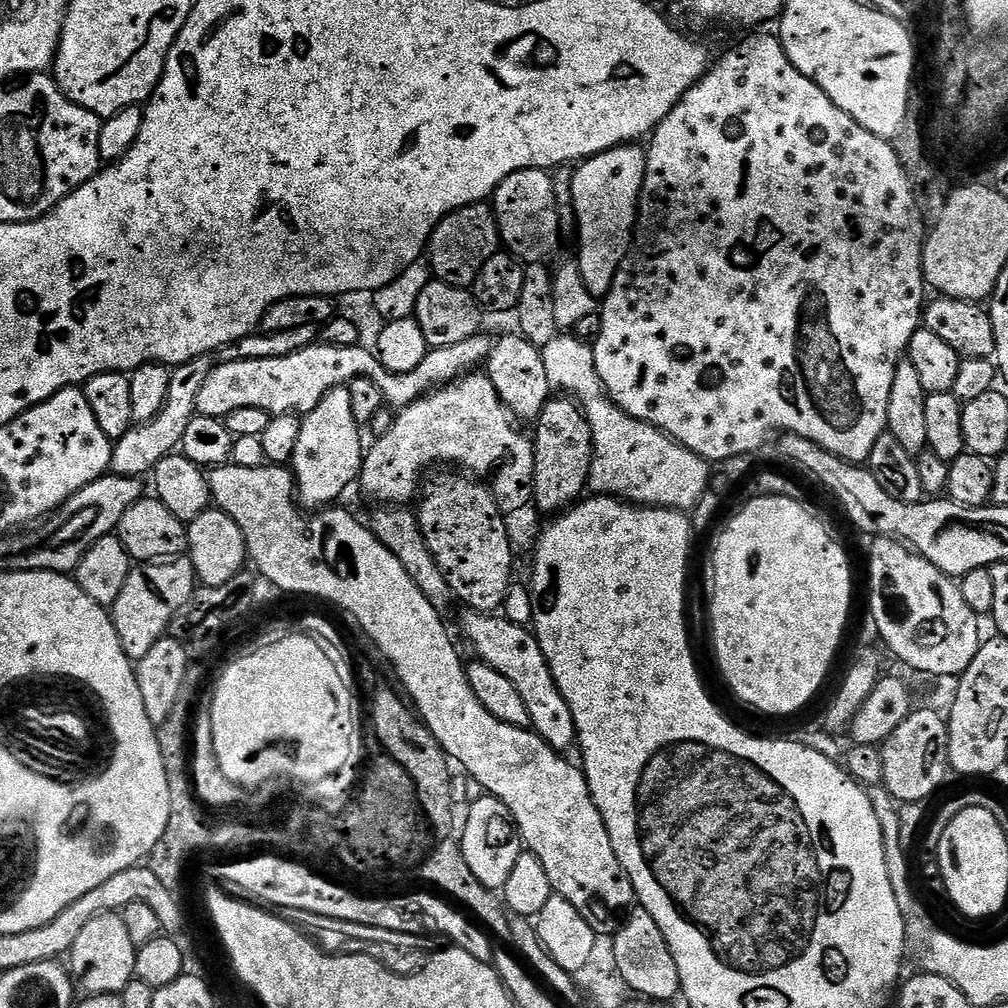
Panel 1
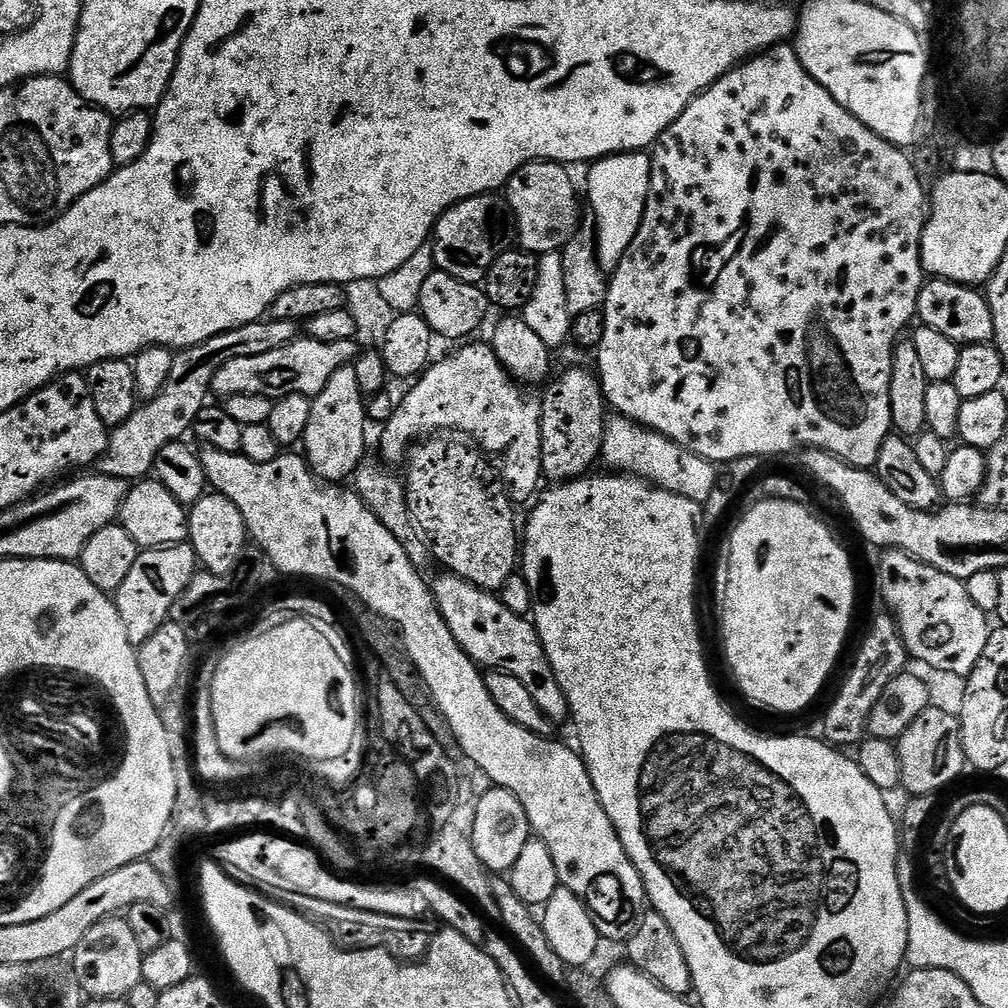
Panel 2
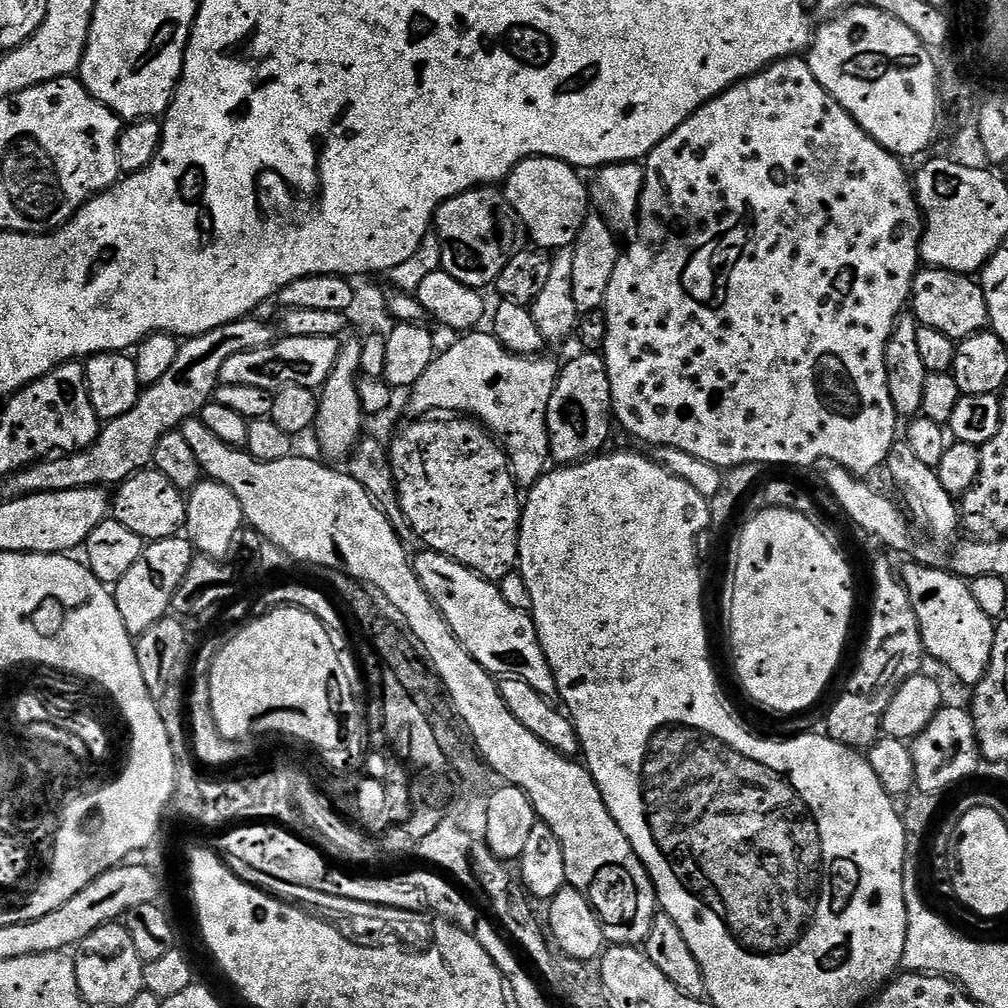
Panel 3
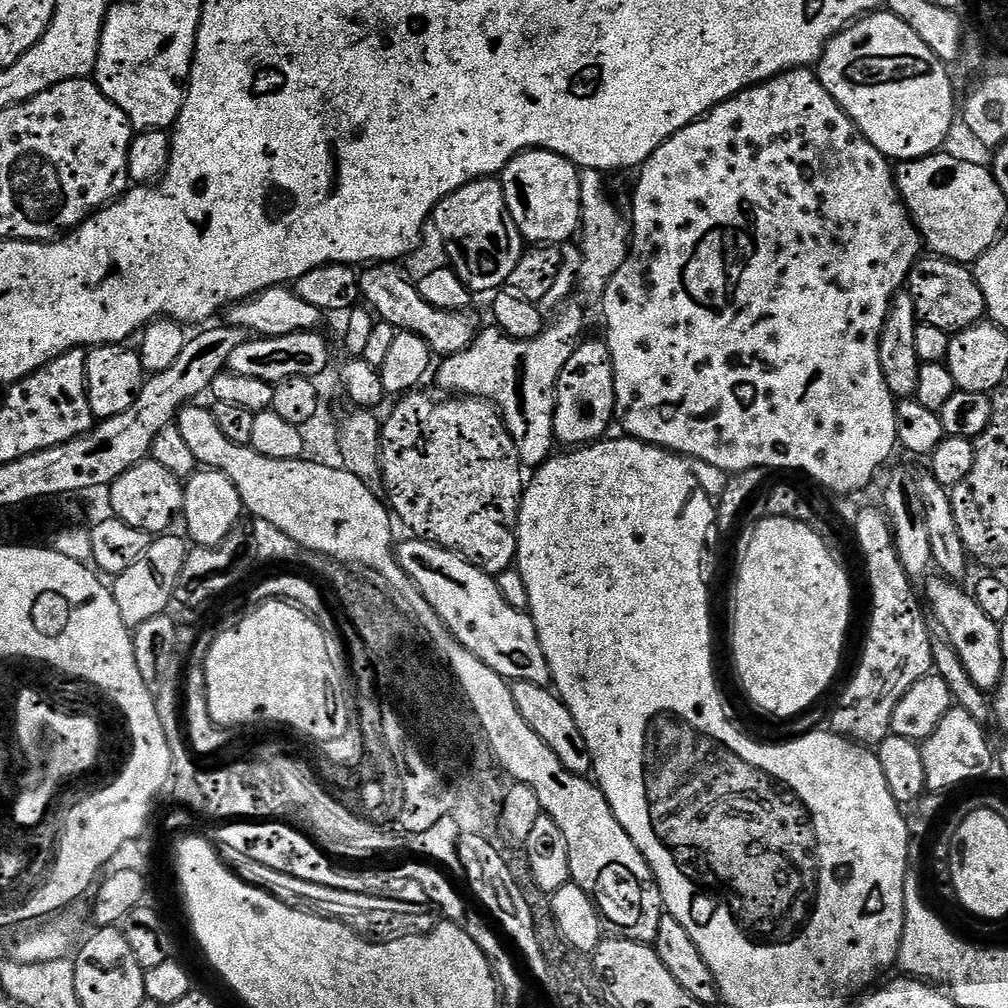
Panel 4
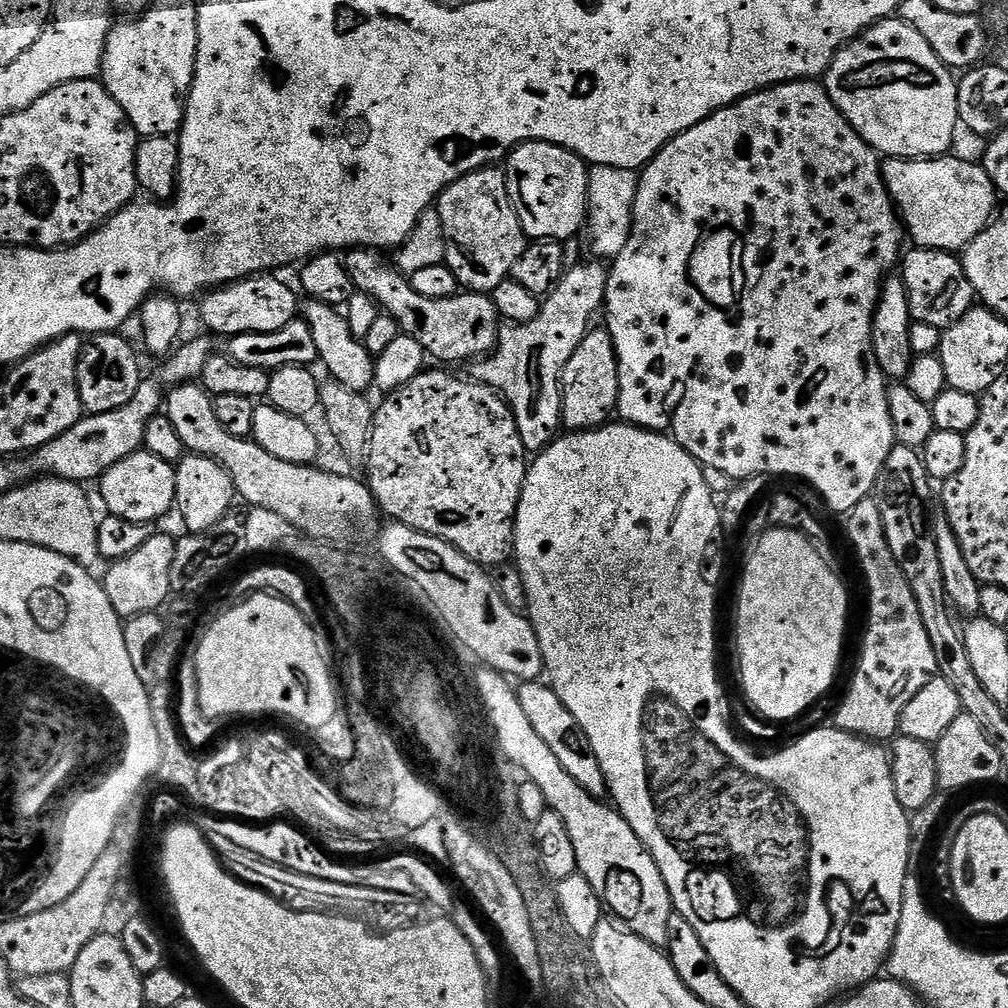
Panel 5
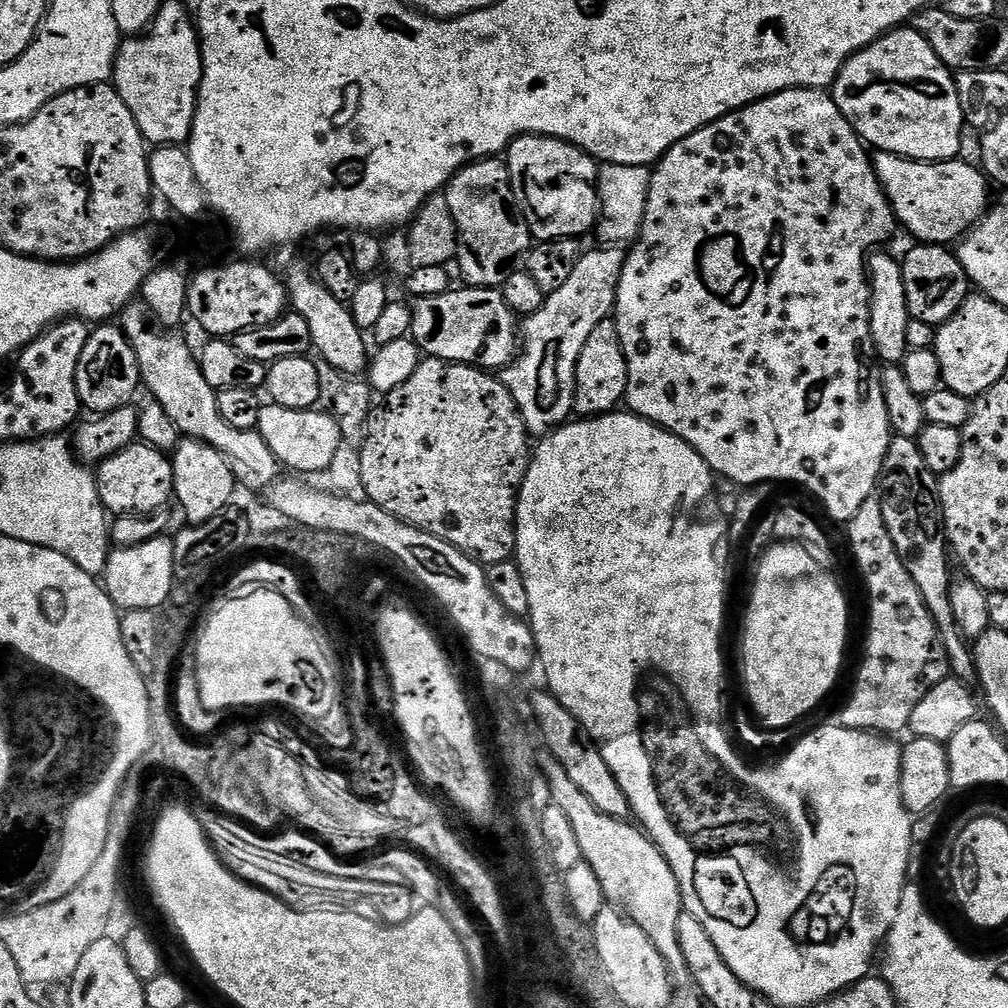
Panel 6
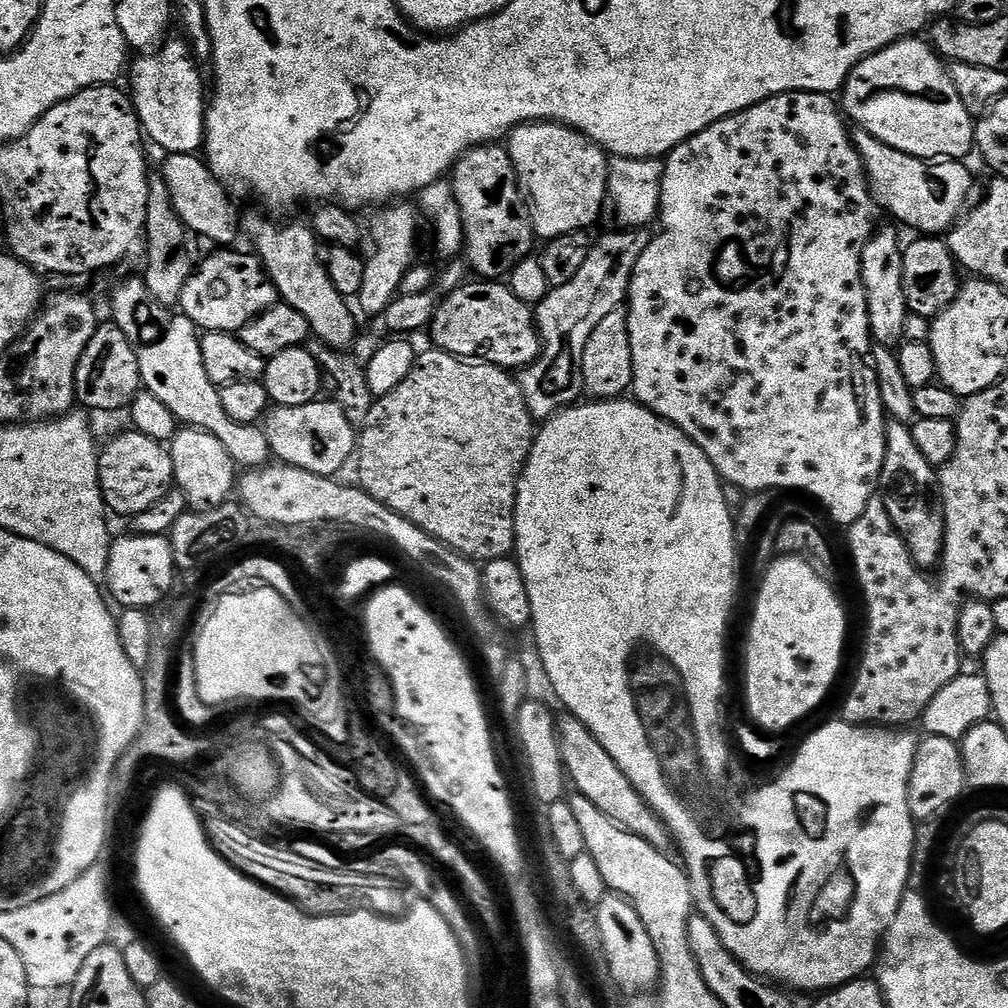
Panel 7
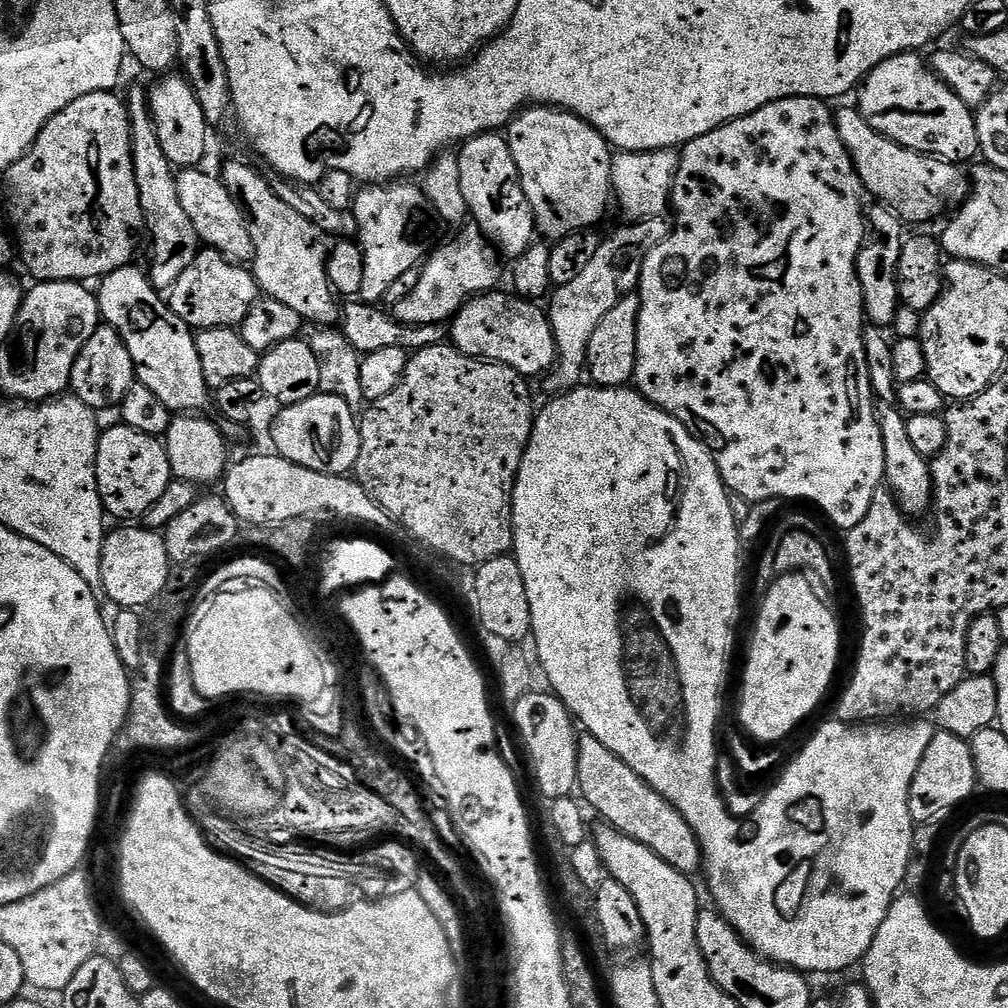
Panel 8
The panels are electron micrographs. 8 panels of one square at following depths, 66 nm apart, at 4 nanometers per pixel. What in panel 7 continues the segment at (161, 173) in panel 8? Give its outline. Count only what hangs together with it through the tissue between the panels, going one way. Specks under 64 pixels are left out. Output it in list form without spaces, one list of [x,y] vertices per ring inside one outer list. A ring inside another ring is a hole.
[[[160,174],[148,177],[148,205],[146,206],[146,226],[144,227],[146,244],[148,240],[148,265],[144,268],[142,279],[156,299],[157,304],[176,306],[180,303],[182,286],[192,277],[194,259],[188,249],[190,232],[185,227],[171,204],[170,192]]]

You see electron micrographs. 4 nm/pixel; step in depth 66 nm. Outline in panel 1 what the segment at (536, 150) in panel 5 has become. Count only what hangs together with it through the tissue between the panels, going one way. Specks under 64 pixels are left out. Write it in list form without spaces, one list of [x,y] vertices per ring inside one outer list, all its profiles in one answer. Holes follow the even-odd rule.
[[[523,168],[501,182],[490,200],[501,245],[525,265],[547,261],[547,256],[560,244],[560,211],[552,181],[545,169]]]

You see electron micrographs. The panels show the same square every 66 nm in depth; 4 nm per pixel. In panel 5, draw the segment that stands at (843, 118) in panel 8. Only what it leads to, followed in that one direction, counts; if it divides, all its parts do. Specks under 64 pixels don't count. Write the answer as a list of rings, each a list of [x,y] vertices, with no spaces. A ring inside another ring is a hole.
[[[953,154],[935,158],[888,158],[883,161],[884,184],[892,195],[892,203],[910,237],[917,248],[933,248],[939,252],[959,253],[968,243],[992,223],[998,212],[998,193],[988,171],[979,163],[959,160]]]

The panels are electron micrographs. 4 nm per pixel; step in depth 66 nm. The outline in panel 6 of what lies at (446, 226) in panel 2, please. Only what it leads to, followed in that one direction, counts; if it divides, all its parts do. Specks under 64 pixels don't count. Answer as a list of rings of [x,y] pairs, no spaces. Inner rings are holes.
[[[485,158],[467,164],[453,176],[442,195],[450,202],[450,212],[458,230],[455,263],[460,264],[463,283],[474,288],[500,288],[512,263],[519,261],[534,243],[534,237],[520,199],[514,194],[507,163]]]

